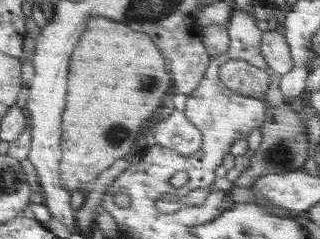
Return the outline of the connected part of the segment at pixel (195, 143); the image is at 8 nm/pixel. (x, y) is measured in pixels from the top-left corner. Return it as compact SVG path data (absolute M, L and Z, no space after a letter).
M174 111L150 130L157 146L193 154L202 147L202 132L188 122L183 112Z

